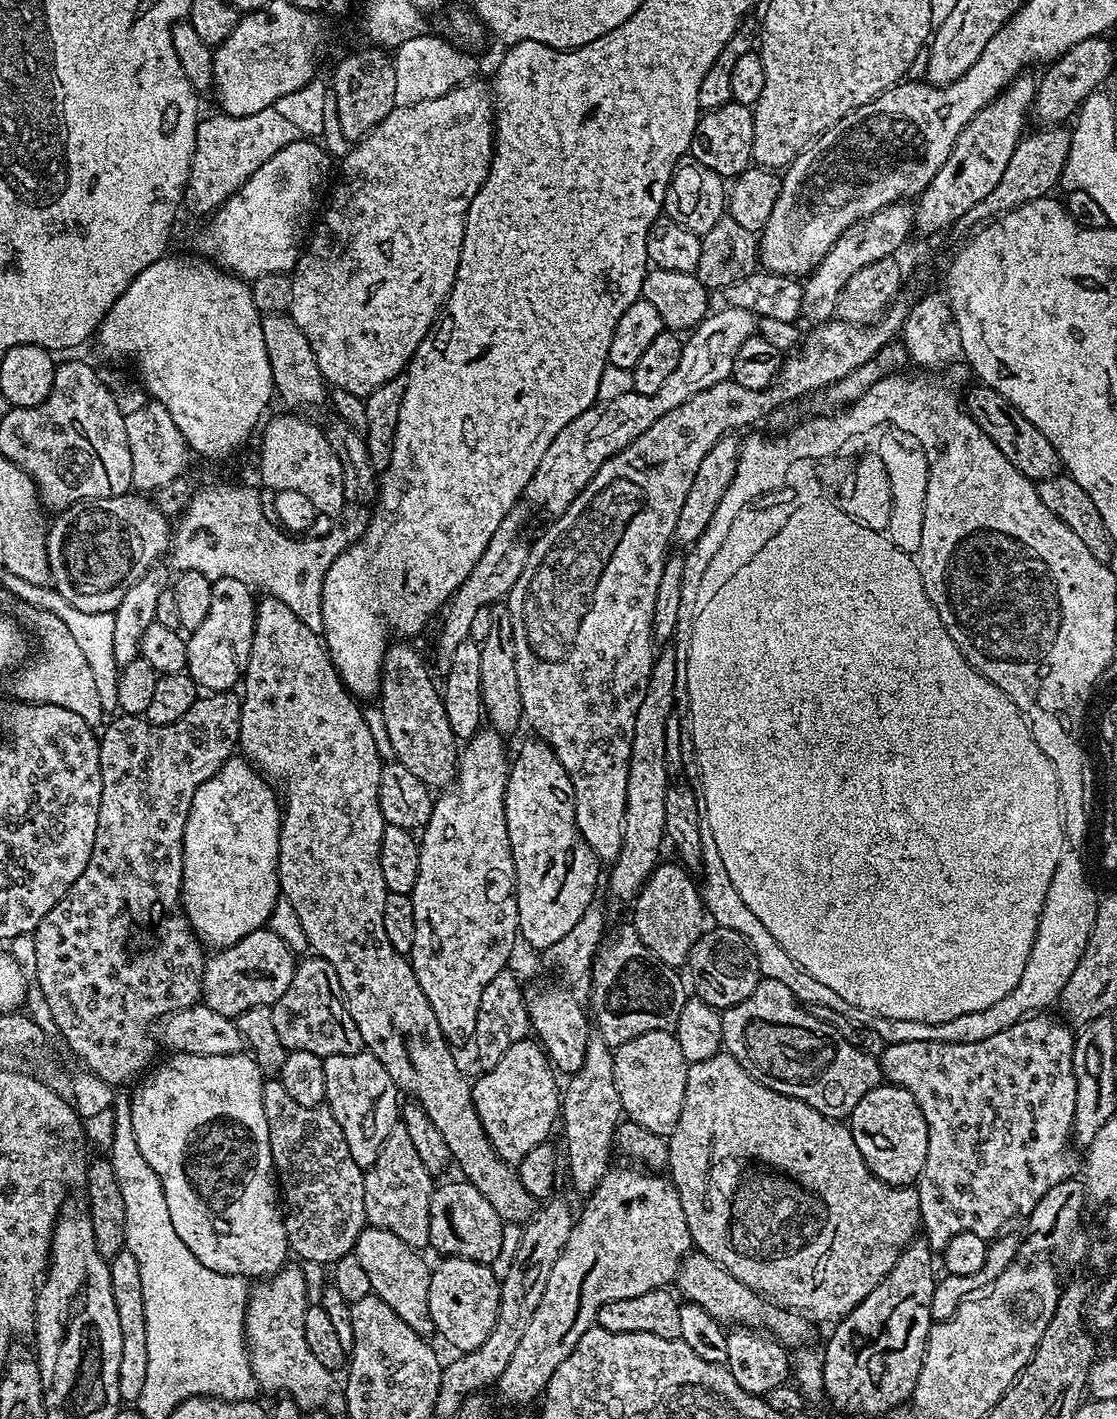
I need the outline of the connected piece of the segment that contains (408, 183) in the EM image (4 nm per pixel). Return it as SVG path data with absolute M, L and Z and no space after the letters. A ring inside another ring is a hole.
M473 78L467 84L459 84L457 88L438 98L430 98L426 102L401 104L393 108L390 114L386 114L386 118L382 118L382 122L378 122L374 130L370 130L349 148L352 149L345 154L344 161L340 164L340 185L333 190L328 209L327 204L323 209L324 217L322 212L318 223L311 229L300 253L300 261L291 273L293 296L290 315L309 339L327 383L333 389L345 388L348 392L367 394L378 386L390 382L407 369L408 363L412 361L412 355L435 324L436 317L440 315L444 301L454 286L464 241L464 216L470 210L470 202L474 202L474 194L478 194L478 190L486 182L492 165L494 93L487 83L483 84L480 78Z

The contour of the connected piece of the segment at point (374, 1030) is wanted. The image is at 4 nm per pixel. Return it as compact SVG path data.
M265 595L263 599L256 605L254 638L242 677L244 692L240 701L238 748L243 759L255 765L265 777L284 783L278 846L282 896L294 906L294 914L298 914L298 922L308 939L308 948L334 966L344 991L344 1007L355 1022L358 1034L362 1034L365 1049L386 1066L386 1074L390 1074L397 1089L401 1093L409 1092L412 1095L409 1097L430 1114L434 1126L442 1130L452 1160L460 1167L459 1175L480 1191L501 1220L527 1222L538 1208L537 1197L520 1181L519 1171L496 1153L484 1133L472 1101L472 1084L456 1065L453 1045L442 1034L442 1026L422 986L418 986L409 957L390 946L390 938L386 938L382 926L382 906L386 906L389 894L380 865L385 820L352 820L352 792L372 792L372 788L379 788L382 758L376 749L376 736L363 710L356 705L357 697L340 681L340 673L328 657L321 633L313 625L302 622L278 597Z

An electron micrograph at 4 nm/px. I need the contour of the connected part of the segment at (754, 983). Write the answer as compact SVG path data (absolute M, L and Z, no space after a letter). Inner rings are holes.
M715 925L705 929L690 957L691 967L694 966L696 978L700 986L699 997L708 1005L718 1010L736 1005L760 985L762 974L760 959L751 941L739 929Z

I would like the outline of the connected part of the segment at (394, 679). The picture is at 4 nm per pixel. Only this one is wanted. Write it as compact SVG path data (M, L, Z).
M398 640L389 645L387 654L381 664L380 710L386 738L394 752L393 757L406 766L427 786L447 786L456 779L456 761L459 759L459 743L450 727L450 720L446 716L443 695L430 676L425 660L421 654L404 640Z

